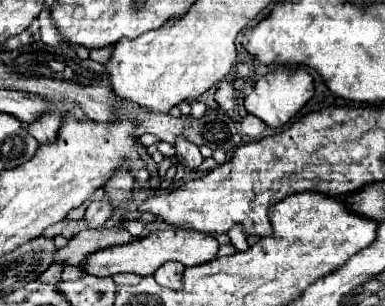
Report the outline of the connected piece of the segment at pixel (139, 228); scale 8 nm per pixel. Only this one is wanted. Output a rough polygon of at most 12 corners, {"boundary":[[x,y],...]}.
{"boundary":[[139,219],[124,220],[123,225],[134,237],[146,236]]}

